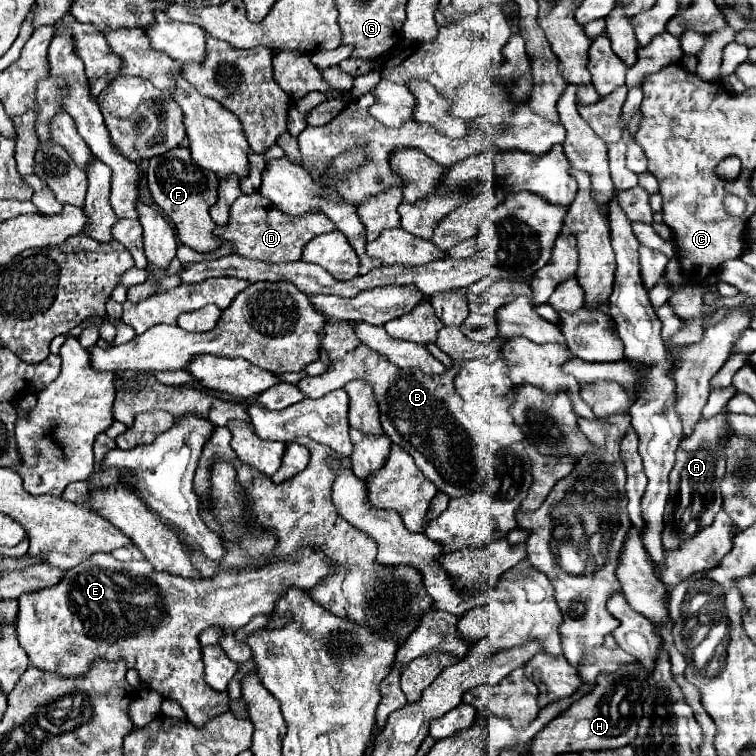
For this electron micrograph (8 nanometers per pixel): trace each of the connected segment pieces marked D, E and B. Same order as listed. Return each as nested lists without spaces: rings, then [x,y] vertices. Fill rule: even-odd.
[[[252,193],[242,195],[234,201],[230,209],[230,223],[222,229],[214,229],[214,235],[224,243],[232,243],[234,253],[240,257],[266,263],[288,263],[302,257],[302,249],[310,239],[330,231],[334,231],[334,225],[332,221],[326,221],[322,213],[310,213],[308,217],[286,217],[284,213],[278,213],[278,209],[268,205],[266,197],[262,197],[260,193]]]
[[[304,549],[296,555],[296,563],[274,563],[258,571],[222,571],[218,569],[210,579],[182,579],[164,571],[154,571],[150,561],[116,561],[110,553],[96,553],[66,571],[64,579],[48,589],[40,589],[18,599],[18,643],[28,653],[30,665],[42,671],[52,671],[62,677],[84,677],[94,661],[124,661],[128,669],[134,669],[142,683],[150,689],[162,693],[166,699],[178,701],[188,721],[202,727],[206,717],[228,711],[228,693],[214,691],[204,679],[202,645],[198,641],[200,633],[208,627],[230,627],[240,629],[252,617],[260,613],[272,613],[282,591],[286,587],[310,589],[328,571],[330,565],[318,549]]]
[[[340,321],[336,325],[326,325],[324,337],[322,337],[322,347],[324,347],[324,351],[328,351],[330,361],[334,365],[328,373],[324,373],[320,377],[306,377],[298,383],[300,391],[306,397],[318,399],[334,389],[342,389],[344,381],[362,379],[374,387],[374,395],[376,395],[378,405],[380,405],[382,427],[384,427],[386,435],[390,437],[390,441],[400,445],[402,449],[406,449],[414,457],[418,469],[426,475],[426,479],[430,479],[440,491],[448,493],[450,497],[460,497],[460,495],[472,493],[476,489],[482,489],[486,485],[486,475],[490,479],[490,473],[486,473],[486,467],[478,457],[478,449],[474,451],[474,447],[470,443],[468,427],[462,425],[462,421],[460,421],[464,401],[458,397],[458,393],[454,389],[454,375],[456,373],[452,369],[444,371],[442,375],[428,375],[428,373],[422,373],[418,369],[400,369],[400,367],[392,365],[390,361],[386,361],[380,353],[374,353],[370,347],[362,345],[352,329],[352,323],[346,323],[346,321]]]

